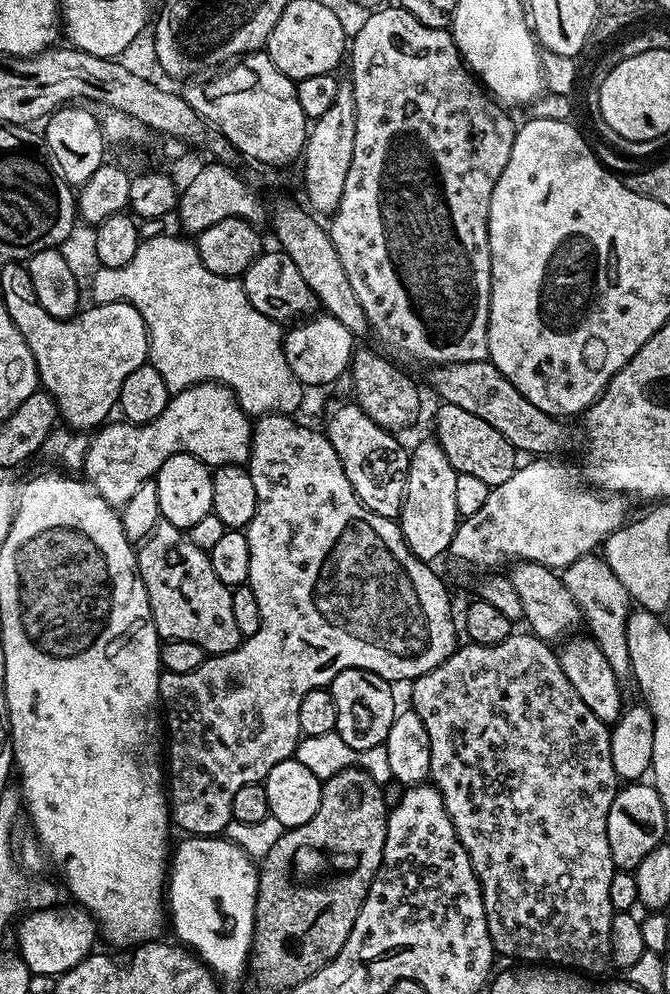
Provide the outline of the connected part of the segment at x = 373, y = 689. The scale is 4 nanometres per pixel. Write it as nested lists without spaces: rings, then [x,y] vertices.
[[[347,668],[332,679],[330,691],[334,698],[334,710],[338,710],[335,732],[356,752],[370,750],[372,746],[378,746],[387,740],[398,711],[392,688],[389,681],[361,668]]]

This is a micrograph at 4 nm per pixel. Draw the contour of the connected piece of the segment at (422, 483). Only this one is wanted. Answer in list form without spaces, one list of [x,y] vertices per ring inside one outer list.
[[[428,438],[416,449],[414,447],[411,449],[404,501],[400,507],[398,523],[408,549],[420,560],[436,562],[443,552],[447,553],[452,547],[458,523],[454,498],[454,482],[457,475],[454,466],[450,466],[450,458],[446,458],[442,446],[435,438]]]

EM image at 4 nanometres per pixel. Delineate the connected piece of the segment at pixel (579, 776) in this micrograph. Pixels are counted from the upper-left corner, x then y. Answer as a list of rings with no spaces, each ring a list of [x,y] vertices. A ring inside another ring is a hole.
[[[513,634],[506,637],[502,643],[461,643],[456,651],[450,654],[450,658],[446,658],[446,662],[442,662],[434,670],[422,674],[417,680],[411,681],[410,688],[412,688],[411,711],[416,712],[418,718],[422,718],[422,726],[426,726],[428,737],[430,738],[429,777],[434,787],[442,794],[442,802],[444,803],[446,814],[450,818],[450,822],[454,826],[454,830],[458,834],[458,838],[462,842],[462,846],[466,850],[466,854],[476,871],[476,877],[480,883],[482,898],[484,899],[486,926],[490,930],[492,945],[496,947],[497,953],[501,957],[513,956],[516,959],[513,961],[516,962],[539,962],[544,966],[559,966],[575,970],[580,974],[596,974],[592,972],[606,971],[612,964],[612,918],[614,915],[610,906],[610,878],[612,877],[614,867],[610,856],[610,844],[607,842],[607,815],[610,814],[611,803],[614,802],[618,791],[618,777],[614,770],[614,763],[611,762],[611,731],[609,725],[602,723],[598,718],[598,714],[594,714],[594,710],[590,710],[590,706],[586,706],[586,702],[582,702],[582,698],[578,698],[578,690],[574,690],[574,686],[570,686],[570,678],[566,678],[566,674],[560,665],[559,655],[554,651],[553,645],[531,634],[525,634],[525,636]]]

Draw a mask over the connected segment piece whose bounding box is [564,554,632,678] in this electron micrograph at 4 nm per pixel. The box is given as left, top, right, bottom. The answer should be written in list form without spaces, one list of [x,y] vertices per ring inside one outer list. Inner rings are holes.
[[[596,554],[583,556],[565,569],[564,581],[574,600],[578,602],[583,619],[593,639],[616,676],[624,678],[631,671],[629,662],[628,617],[632,612],[632,599],[622,582],[618,581],[603,557]]]

